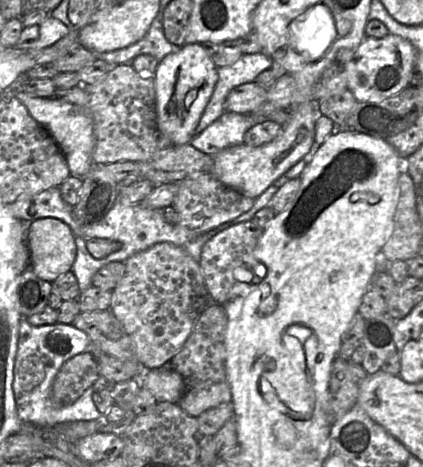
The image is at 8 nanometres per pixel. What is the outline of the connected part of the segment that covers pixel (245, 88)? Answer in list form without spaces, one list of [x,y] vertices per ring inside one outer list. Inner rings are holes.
[[[255,81],[232,89],[225,101],[225,111],[250,114],[267,101],[267,89]]]

